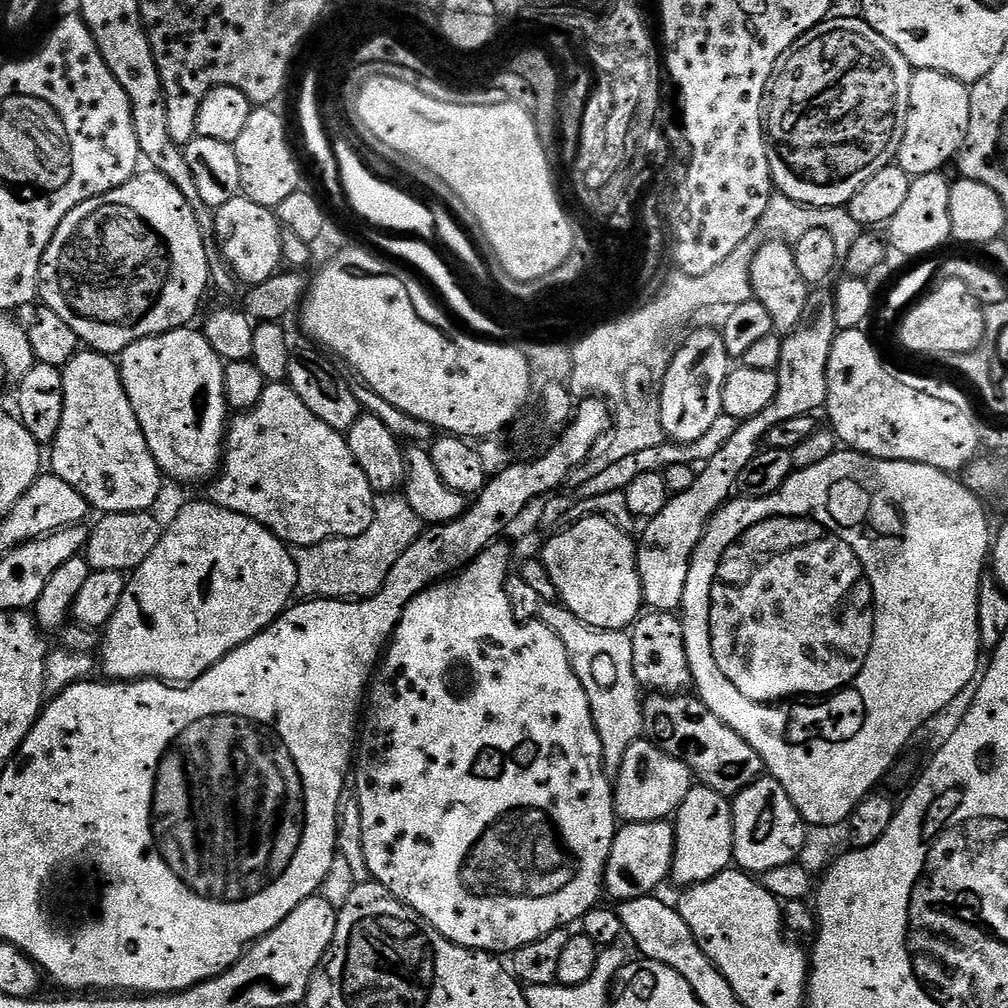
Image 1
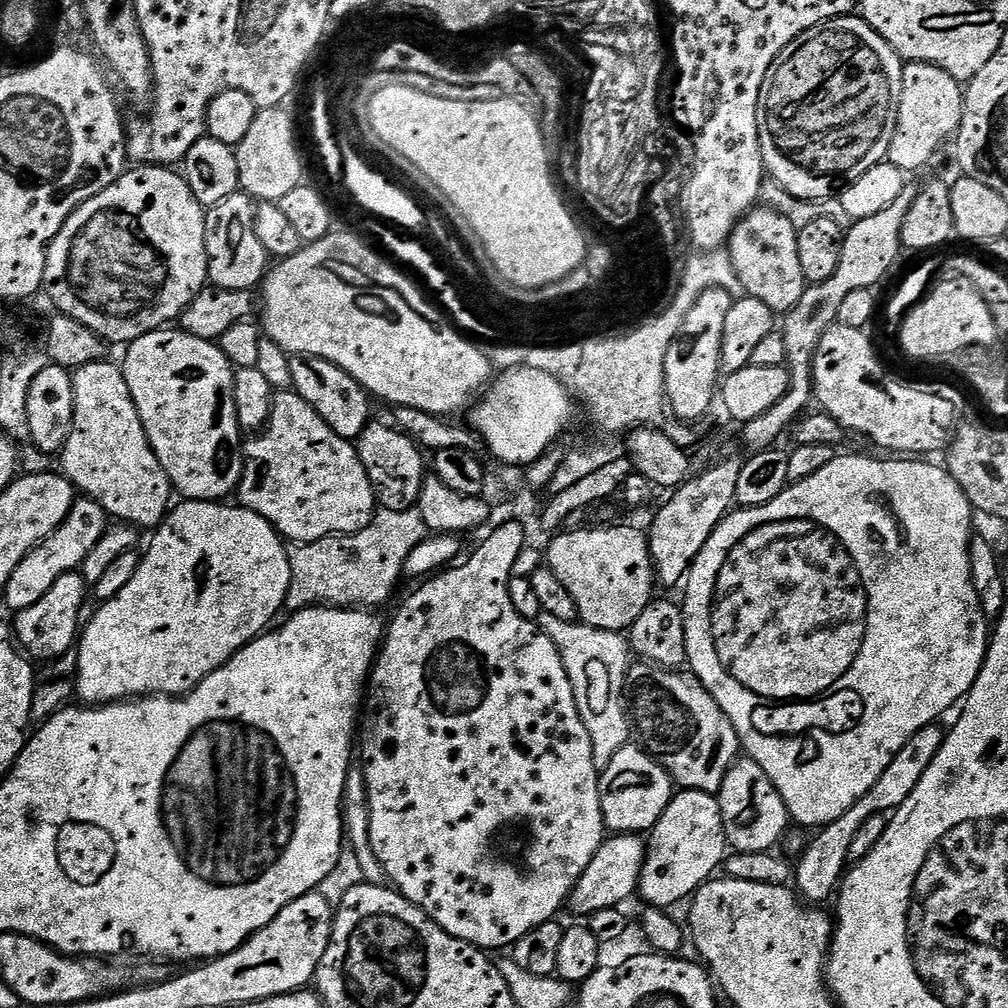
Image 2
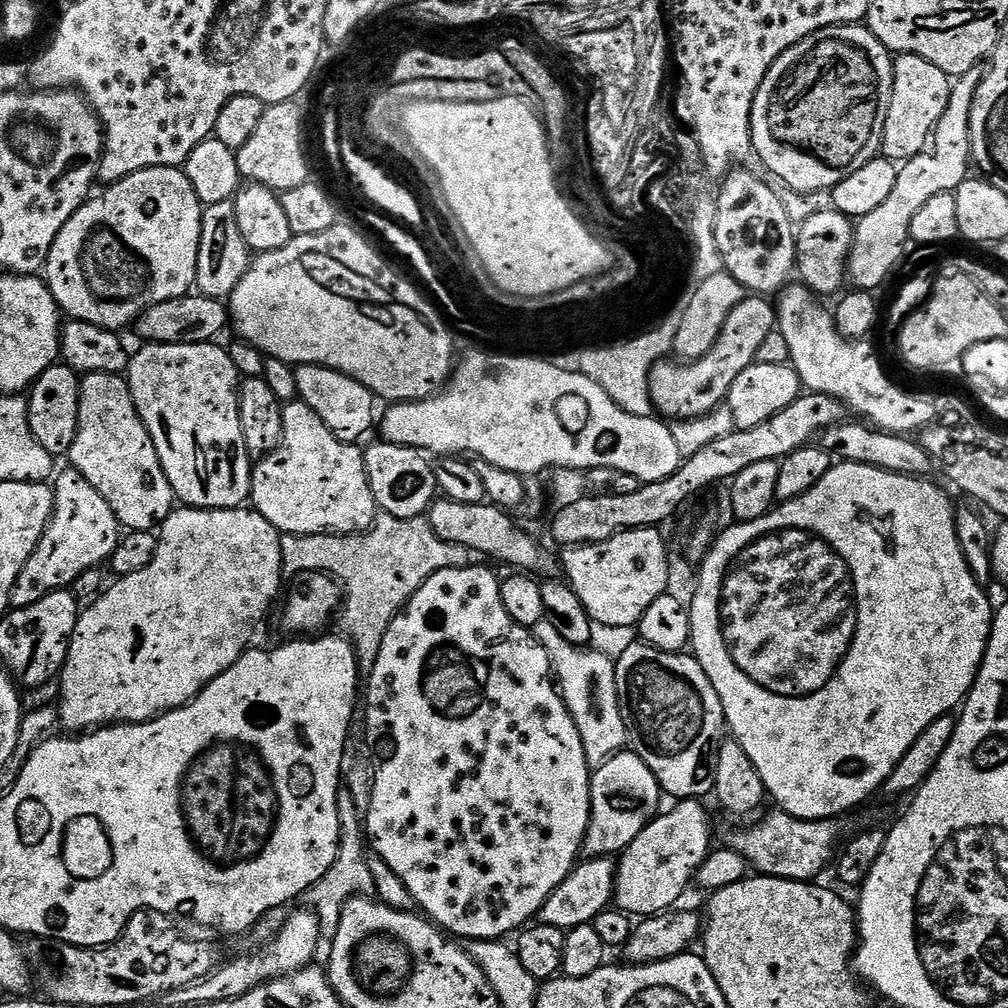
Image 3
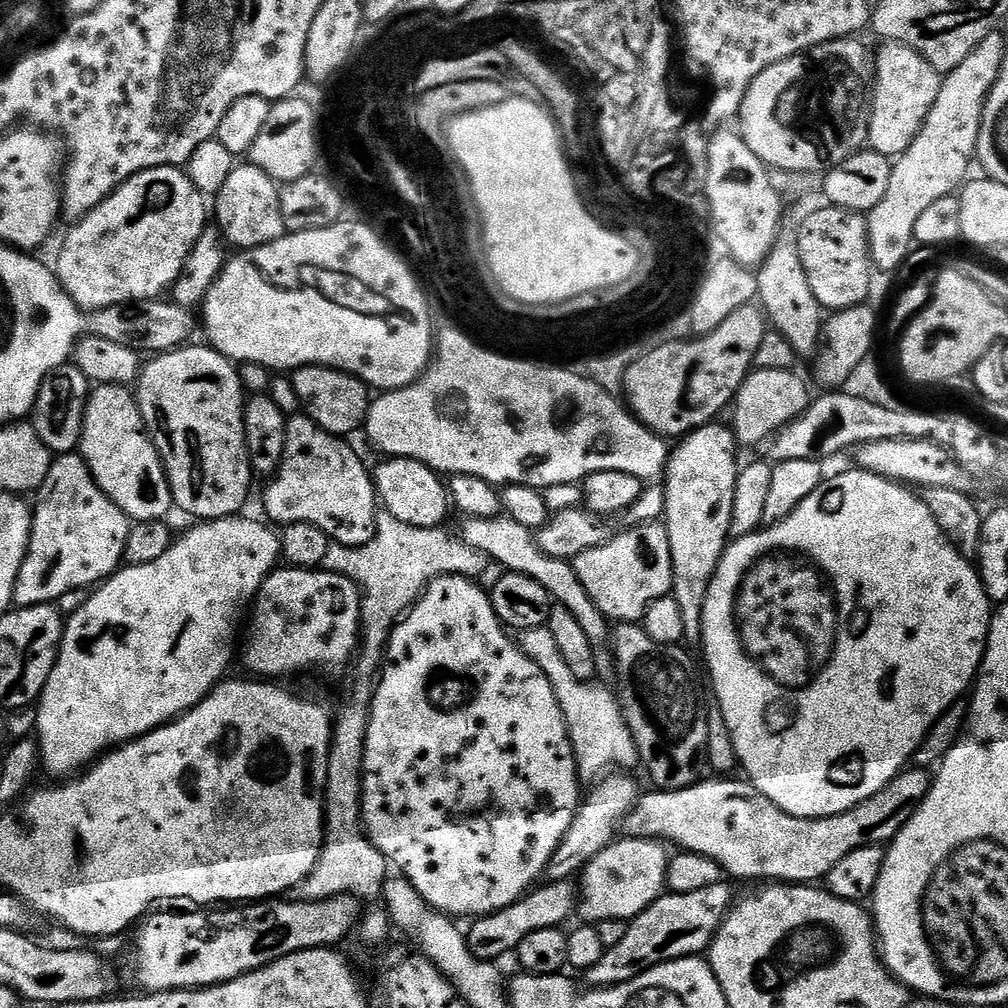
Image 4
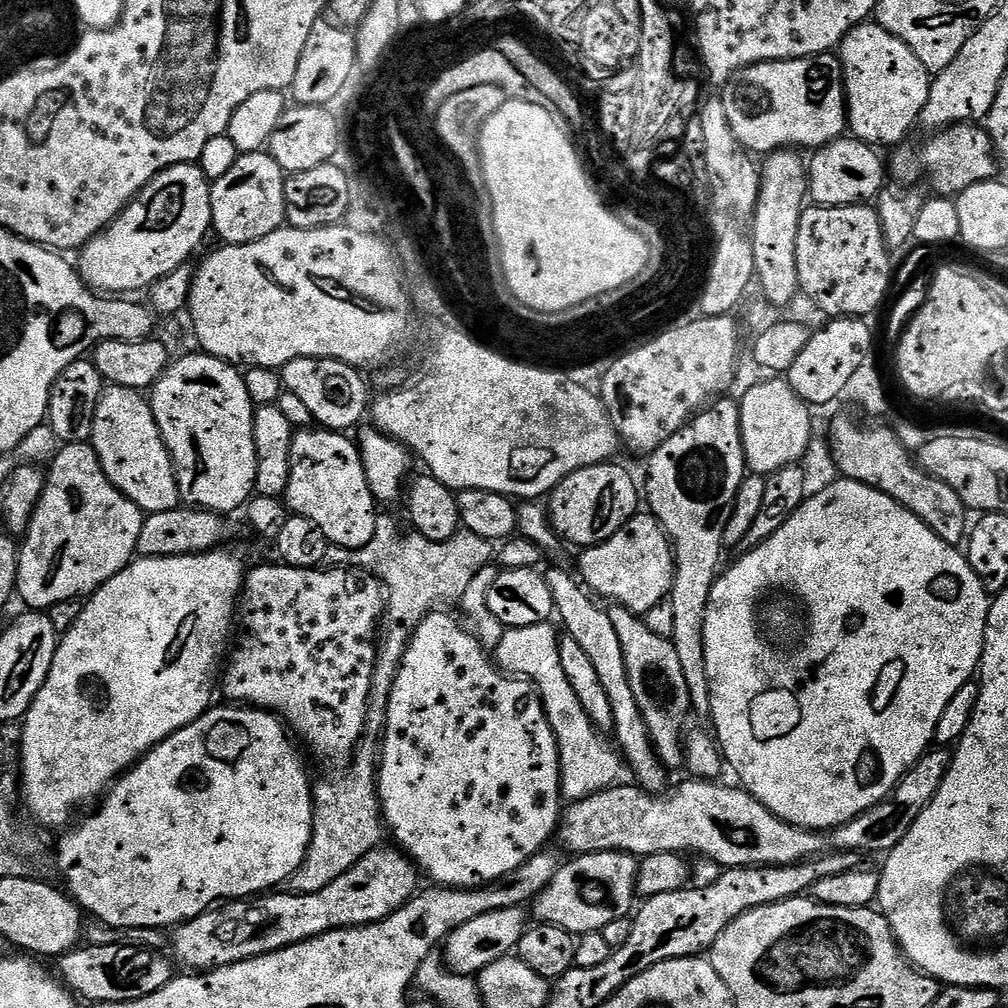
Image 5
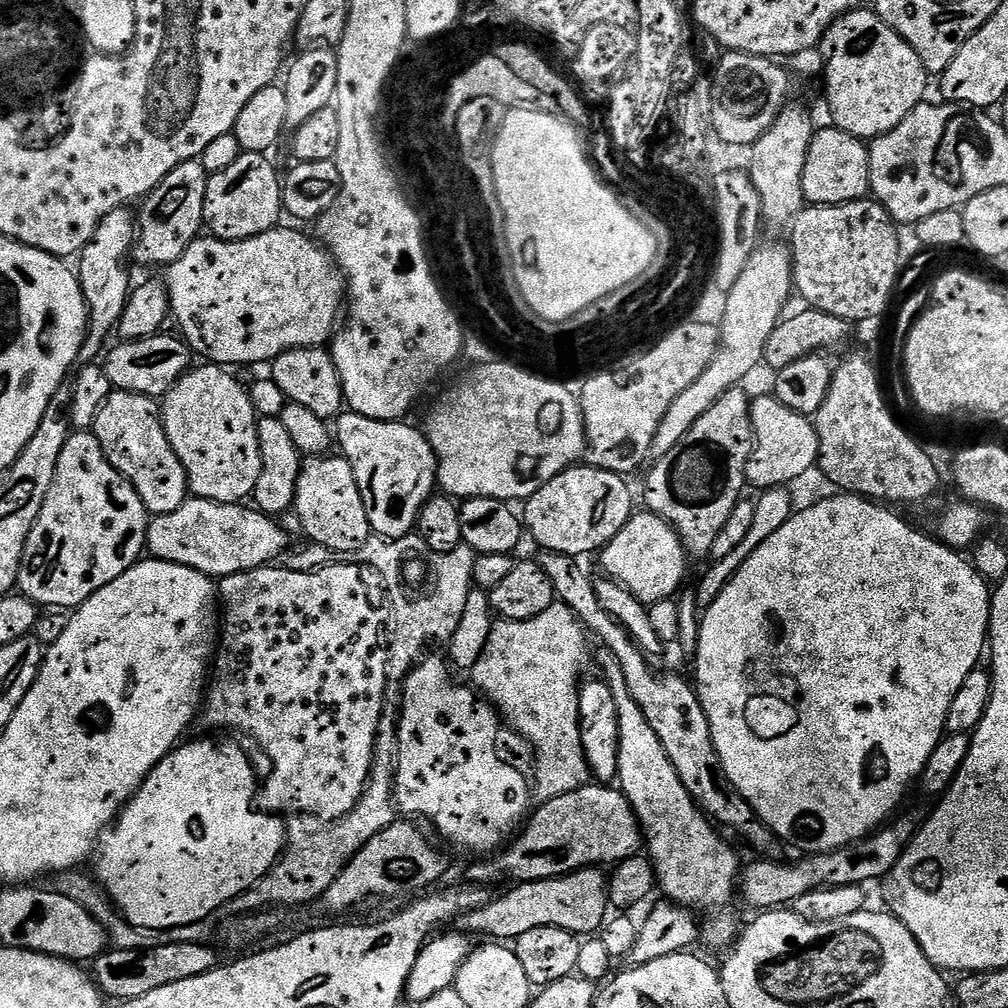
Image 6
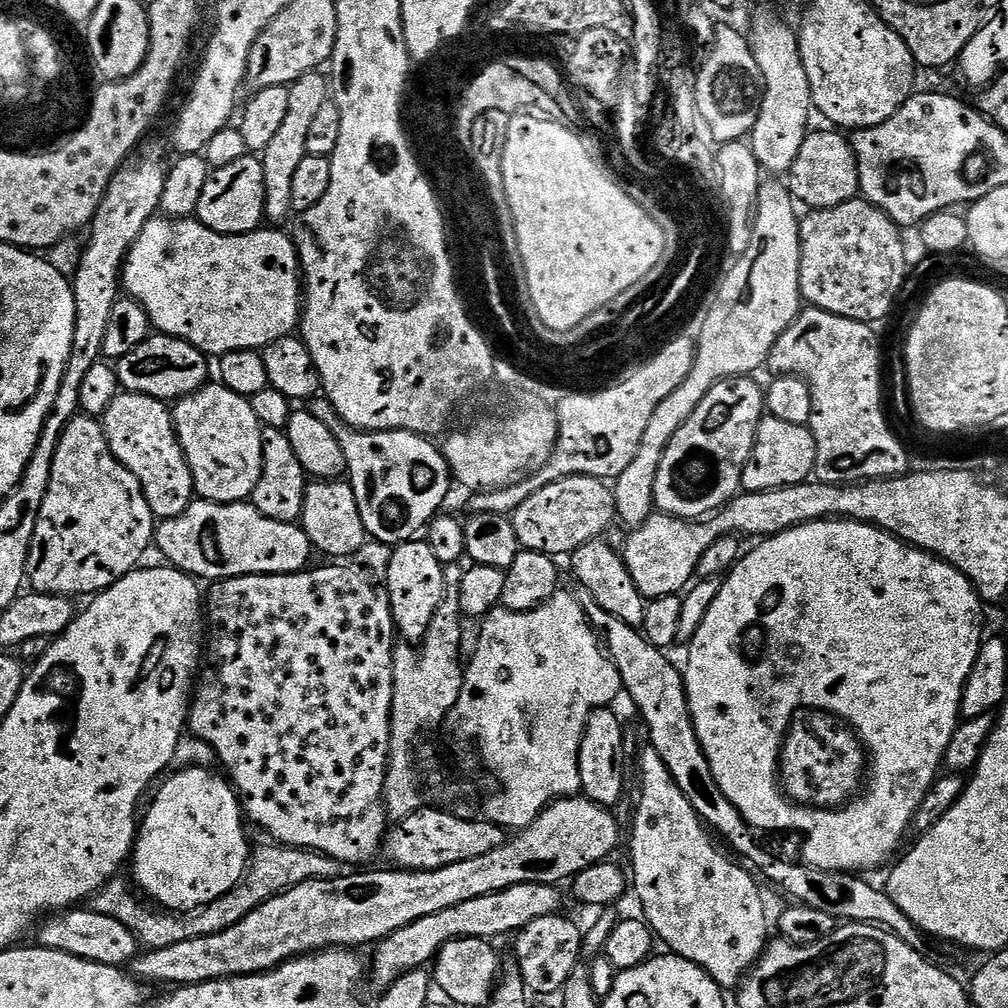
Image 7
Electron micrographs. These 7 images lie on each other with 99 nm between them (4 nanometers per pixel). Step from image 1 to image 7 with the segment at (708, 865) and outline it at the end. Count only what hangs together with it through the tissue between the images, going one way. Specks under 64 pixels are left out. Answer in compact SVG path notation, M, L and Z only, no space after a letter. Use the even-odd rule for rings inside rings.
M519 884L501 892L486 894L482 898L470 898L470 902L462 902L450 910L418 918L418 922L398 930L393 936L388 936L375 945L376 953L372 956L372 964L370 960L372 980L380 990L387 990L402 974L431 965L439 954L440 947L446 942L466 938L488 940L492 936L504 936L507 932L515 934L534 922L534 918L555 916L561 911L560 891L559 887L551 884Z

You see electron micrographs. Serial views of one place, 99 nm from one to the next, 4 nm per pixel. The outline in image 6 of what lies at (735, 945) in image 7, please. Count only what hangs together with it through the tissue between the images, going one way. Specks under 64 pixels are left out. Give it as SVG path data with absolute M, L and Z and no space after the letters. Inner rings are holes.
M599 649L598 662L603 670L602 676L610 686L610 692L617 703L619 722L619 758L617 781L624 797L635 810L636 817L642 829L643 839L646 841L646 852L655 868L656 883L659 891L664 891L669 901L679 904L681 908L687 908L693 913L709 912L708 921L702 924L702 940L712 948L724 948L728 950L735 945L738 939L738 927L736 928L736 916L732 912L724 912L738 896L738 877L742 871L742 863L736 857L736 852L719 836L717 825L698 807L692 795L688 793L670 756L663 749L658 734L651 729L642 708L634 702L630 694L626 678L623 677L622 666L614 654L608 649Z

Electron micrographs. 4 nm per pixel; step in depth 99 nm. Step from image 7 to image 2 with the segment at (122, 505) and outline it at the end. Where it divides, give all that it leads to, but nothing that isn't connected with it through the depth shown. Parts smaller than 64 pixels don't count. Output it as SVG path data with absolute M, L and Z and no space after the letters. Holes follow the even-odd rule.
M77 498L62 526L58 526L58 530L47 536L34 551L26 554L26 558L18 562L18 570L10 574L10 582L6 582L6 594L2 598L2 604L9 608L9 613L15 614L34 606L34 602L38 602L38 598L42 598L42 594L46 594L46 590L62 578L62 574L77 571L83 565L86 554L98 546L98 538L102 538L109 526L110 517L97 500Z

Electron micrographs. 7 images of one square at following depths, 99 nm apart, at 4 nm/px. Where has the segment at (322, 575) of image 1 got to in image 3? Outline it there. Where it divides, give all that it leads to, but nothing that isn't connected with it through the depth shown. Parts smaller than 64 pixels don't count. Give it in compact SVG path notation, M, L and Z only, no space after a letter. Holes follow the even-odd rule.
M380 512L376 521L366 532L357 532L350 536L286 536L281 535L282 562L284 571L295 578L304 572L325 572L335 578L342 589L342 620L347 639L351 640L356 651L356 660L360 663L361 673L372 671L374 662L378 662L378 650L382 650L382 638L386 638L386 630L390 630L390 622L410 602L413 594L438 570L447 568L470 568L474 564L474 553L466 546L454 546L450 542L442 542L438 534L430 526L424 516L418 518L394 518L390 514Z

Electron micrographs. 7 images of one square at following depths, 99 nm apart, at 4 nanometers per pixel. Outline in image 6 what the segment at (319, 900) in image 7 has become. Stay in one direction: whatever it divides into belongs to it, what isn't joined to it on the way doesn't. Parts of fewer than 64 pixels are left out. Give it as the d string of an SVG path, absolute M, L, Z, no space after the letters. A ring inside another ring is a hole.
M589 782L584 785L583 788L578 790L570 790L570 794L562 794L558 798L550 798L549 800L543 801L539 805L540 809L531 813L530 819L523 825L522 831L501 851L499 854L493 855L485 864L476 864L468 872L468 880L471 883L478 884L481 886L492 886L495 885L495 880L512 880L508 882L527 882L530 880L553 880L559 876L569 876L572 872L581 872L584 868L594 868L597 866L615 866L621 861L630 859L632 856L637 855L642 848L642 829L638 818L636 817L635 810L630 806L630 802L624 797L623 792L619 787L616 786L605 786L600 782ZM177 940L142 950L113 947L91 961L90 975L105 997L113 996L117 1002L142 998L142 994L150 994L150 990L159 990L174 982L186 982L186 978L198 978L198 974L206 974L217 967L216 952L208 946L204 942L191 944Z

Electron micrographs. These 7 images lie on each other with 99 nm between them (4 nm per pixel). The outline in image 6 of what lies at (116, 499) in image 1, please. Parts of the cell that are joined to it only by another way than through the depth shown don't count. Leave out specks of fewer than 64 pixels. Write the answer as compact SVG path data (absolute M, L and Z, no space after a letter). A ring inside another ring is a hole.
M113 390L98 414L94 431L106 458L131 482L152 516L170 514L189 499L186 470L170 446L161 409L153 397Z

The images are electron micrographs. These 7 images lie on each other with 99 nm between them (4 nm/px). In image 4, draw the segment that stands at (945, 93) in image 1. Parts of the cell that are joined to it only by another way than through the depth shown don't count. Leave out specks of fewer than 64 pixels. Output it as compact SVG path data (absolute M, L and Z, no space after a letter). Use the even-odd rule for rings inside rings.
M884 42L879 45L880 53L874 56L874 87L870 92L870 111L868 113L868 143L873 152L889 158L901 156L914 142L914 138L922 130L926 114L930 114L930 106L934 106L934 98L938 98L941 73L931 68L913 48L905 44Z

